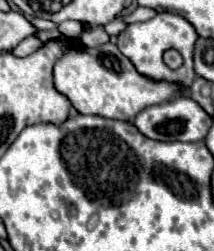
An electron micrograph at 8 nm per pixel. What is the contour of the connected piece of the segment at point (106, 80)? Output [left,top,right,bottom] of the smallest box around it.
[54,42,180,122]

